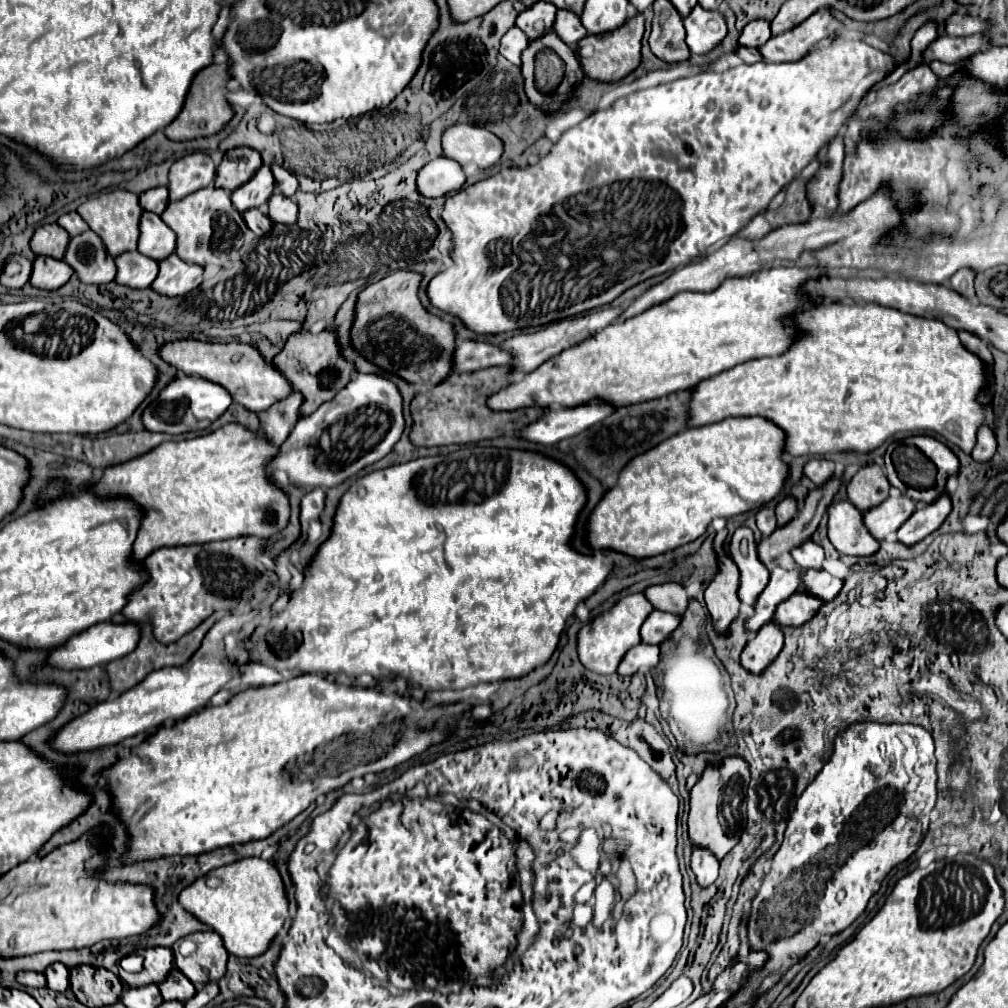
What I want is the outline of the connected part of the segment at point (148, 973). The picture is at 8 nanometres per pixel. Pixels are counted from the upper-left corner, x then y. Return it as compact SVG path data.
M146 948L138 950L144 956L144 970L138 974L126 972L120 968L120 978L130 986L146 986L146 984L160 984L172 970L172 950L170 948Z

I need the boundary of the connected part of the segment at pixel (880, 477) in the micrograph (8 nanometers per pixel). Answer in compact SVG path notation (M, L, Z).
M878 464L860 468L848 482L848 498L860 512L868 512L870 508L882 504L888 498L888 490L890 482Z

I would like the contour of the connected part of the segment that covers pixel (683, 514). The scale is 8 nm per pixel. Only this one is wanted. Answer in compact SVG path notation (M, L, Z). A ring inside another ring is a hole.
M760 416L724 418L708 426L692 426L678 436L666 438L662 444L636 456L618 478L618 484L606 492L594 508L588 522L588 542L600 548L612 548L634 558L656 556L678 546L684 546L706 532L706 526L722 516L732 518L748 510L758 510L770 500L778 498L790 474L784 462L786 434L774 422Z

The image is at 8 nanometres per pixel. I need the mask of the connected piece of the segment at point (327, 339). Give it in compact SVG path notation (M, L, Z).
M322 330L318 334L312 334L312 332L292 334L284 350L278 356L274 356L274 364L292 382L294 390L300 390L304 394L306 402L300 408L302 416L310 416L314 410L318 410L320 404L332 400L342 388L346 388L346 384L352 380L356 372L354 364L342 356L336 330Z

